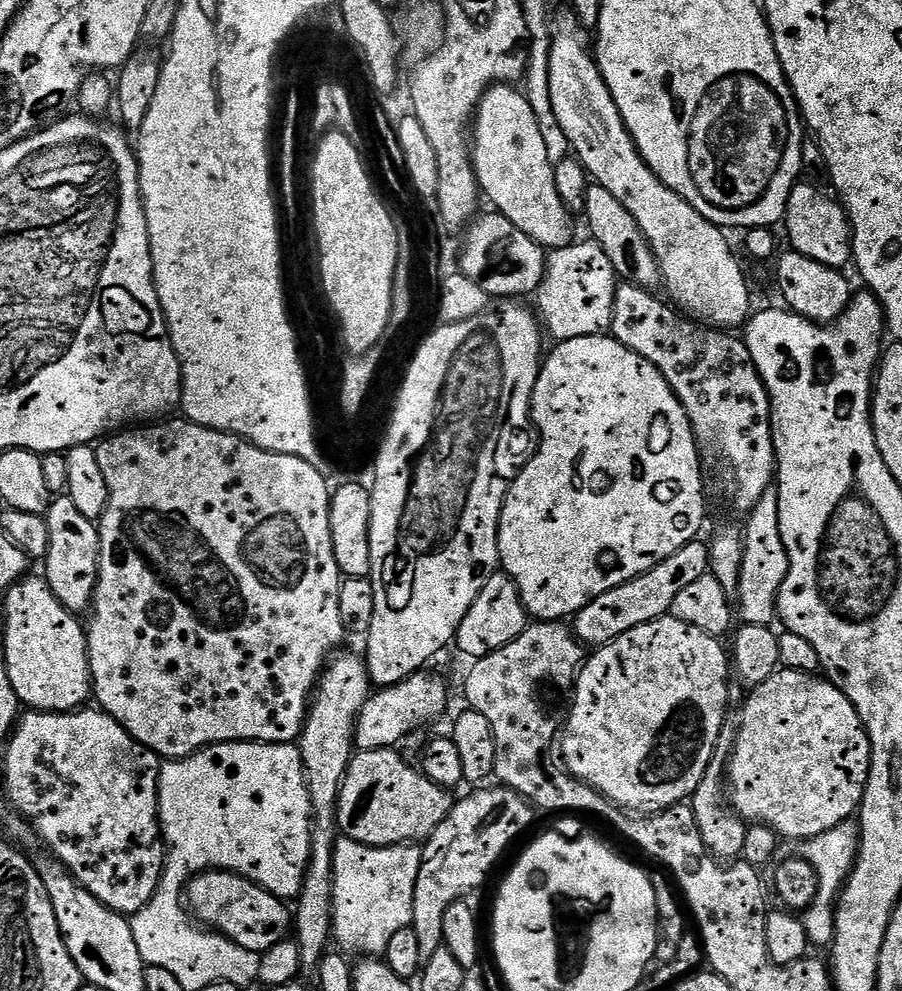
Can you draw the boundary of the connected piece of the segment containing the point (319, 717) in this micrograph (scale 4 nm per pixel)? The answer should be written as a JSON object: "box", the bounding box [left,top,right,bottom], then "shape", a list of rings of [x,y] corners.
{"box":[294,656,374,973],"shape":[[[339,656],[325,667],[314,689],[304,721],[304,731],[300,733],[298,741],[304,777],[308,780],[308,793],[312,799],[312,853],[308,859],[304,884],[294,900],[294,939],[300,948],[300,967],[305,973],[315,973],[319,969],[321,960],[329,951],[328,940],[330,944],[334,936],[332,859],[338,839],[336,803],[340,784],[354,755],[356,719],[374,688],[368,678],[367,663],[361,657],[359,660],[356,656]]]}

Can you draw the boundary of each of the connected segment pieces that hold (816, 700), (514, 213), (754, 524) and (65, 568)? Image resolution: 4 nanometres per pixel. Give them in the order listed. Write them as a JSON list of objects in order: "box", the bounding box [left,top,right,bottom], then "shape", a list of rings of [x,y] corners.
[{"box":[726,670,872,842],"shape":[[[777,670],[773,676],[770,678],[766,678],[766,682],[762,682],[762,686],[758,686],[757,688],[751,689],[747,693],[746,699],[743,701],[742,710],[744,713],[740,716],[740,724],[738,723],[738,727],[736,728],[736,742],[733,746],[732,754],[728,758],[727,765],[727,773],[726,773],[726,788],[730,793],[730,804],[734,809],[735,815],[739,816],[745,822],[755,822],[758,824],[765,824],[767,828],[772,828],[777,837],[783,838],[784,836],[788,840],[796,840],[795,842],[803,842],[809,840],[810,838],[814,838],[818,834],[826,834],[826,830],[834,830],[834,826],[838,826],[839,824],[845,823],[849,819],[848,816],[857,811],[859,809],[863,798],[864,798],[864,787],[868,784],[868,771],[870,770],[870,766],[872,765],[872,743],[868,740],[868,732],[864,729],[864,723],[858,718],[858,714],[854,710],[854,706],[851,702],[846,698],[846,694],[842,694],[842,690],[838,690],[833,684],[828,681],[827,678],[810,678],[809,673],[806,672],[789,672],[787,670]]]},{"box":[470,85,573,250],"shape":[[[497,85],[488,89],[474,113],[474,139],[470,144],[472,166],[476,169],[476,182],[481,193],[493,204],[495,211],[505,216],[522,234],[545,250],[563,249],[573,243],[573,213],[562,202],[558,186],[554,186],[554,165],[546,154],[546,142],[542,142],[542,130],[538,130],[538,118],[530,110],[530,102],[523,91],[507,85]]]},{"box":[735,487,788,625],"shape":[[[770,487],[766,490],[766,494],[762,494],[758,506],[754,506],[754,510],[746,516],[748,529],[745,527],[742,532],[744,553],[742,554],[740,581],[735,590],[735,595],[740,596],[738,616],[746,624],[771,625],[778,616],[776,596],[780,593],[780,587],[788,573],[788,551],[782,542],[778,522],[779,501],[776,488]]]},{"box":[42,494,100,614],"shape":[[[66,494],[55,497],[48,505],[46,513],[50,526],[50,550],[42,562],[43,579],[47,580],[48,588],[66,608],[73,614],[87,613],[96,593],[96,579],[100,569],[100,530],[90,518],[85,518],[74,502]]]}]

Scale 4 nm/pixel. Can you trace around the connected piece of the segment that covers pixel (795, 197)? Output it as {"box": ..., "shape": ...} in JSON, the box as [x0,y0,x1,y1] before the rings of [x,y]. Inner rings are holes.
{"box":[783,182,852,268],"shape":[[[798,182],[792,187],[788,199],[788,209],[784,211],[783,227],[788,227],[788,240],[795,251],[806,258],[814,258],[814,262],[822,262],[822,266],[839,268],[849,267],[852,260],[852,224],[839,199],[819,192],[812,182]],[[832,199],[832,200],[831,200]]]}

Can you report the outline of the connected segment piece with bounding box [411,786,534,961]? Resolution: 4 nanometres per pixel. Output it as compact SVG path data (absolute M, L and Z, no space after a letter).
M480 786L469 796L464 796L455 801L446 818L423 841L422 851L424 861L418 870L418 882L414 886L414 914L412 915L412 929L418 938L418 947L422 950L422 961L428 960L434 950L444 947L444 919L446 910L452 904L461 903L475 888L484 884L484 879L492 872L492 867L500 860L500 855L527 830L532 824L533 805L523 800L517 792L509 788L495 786Z

